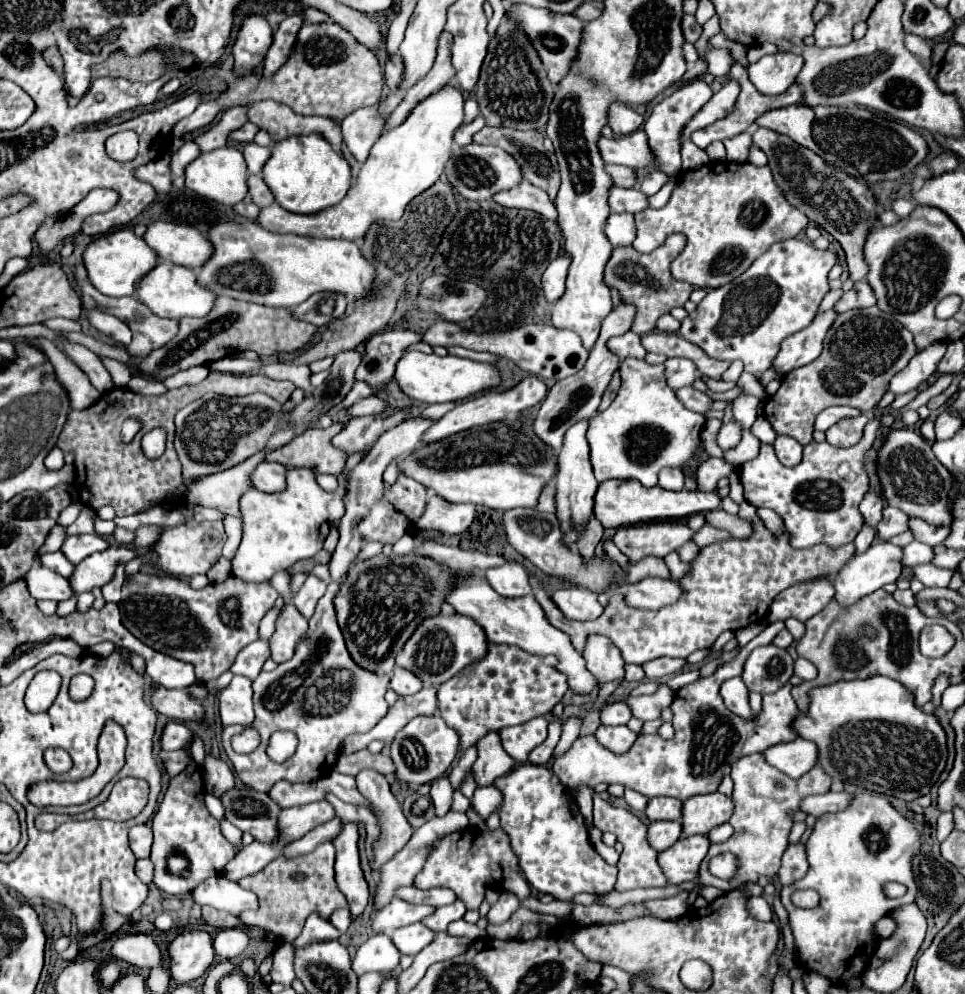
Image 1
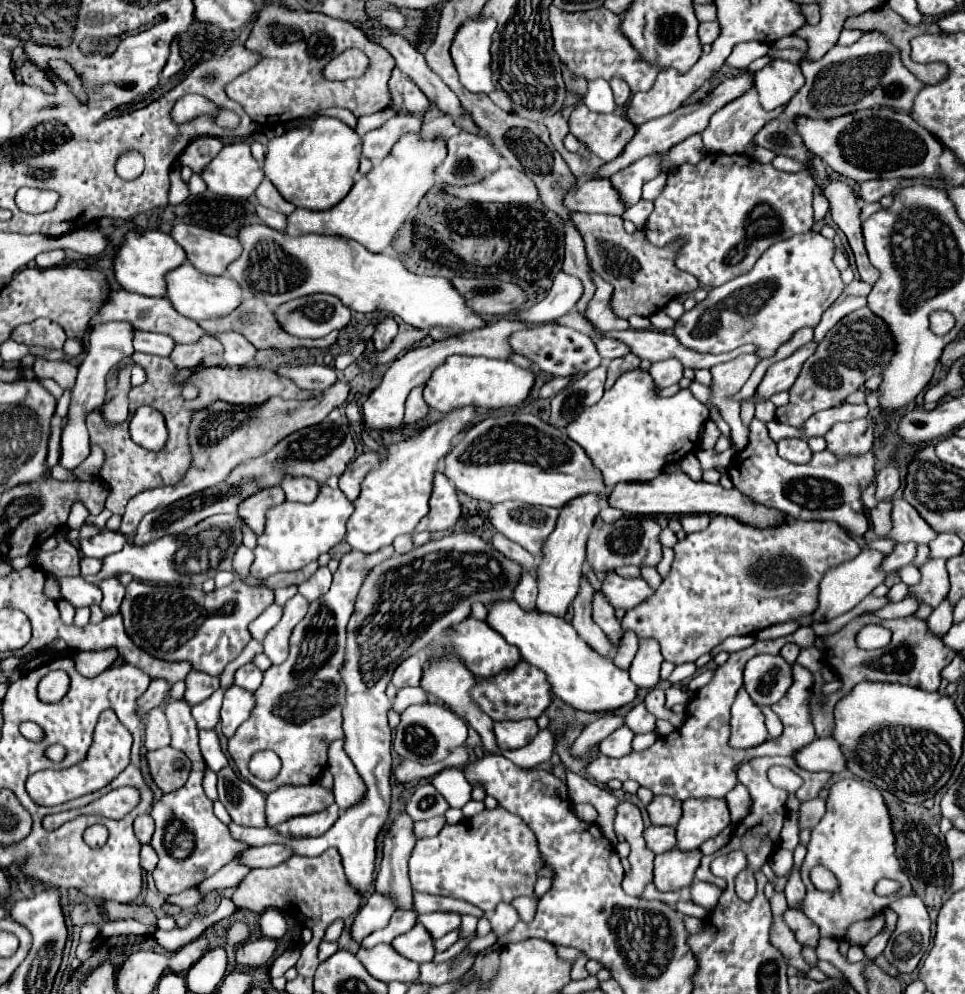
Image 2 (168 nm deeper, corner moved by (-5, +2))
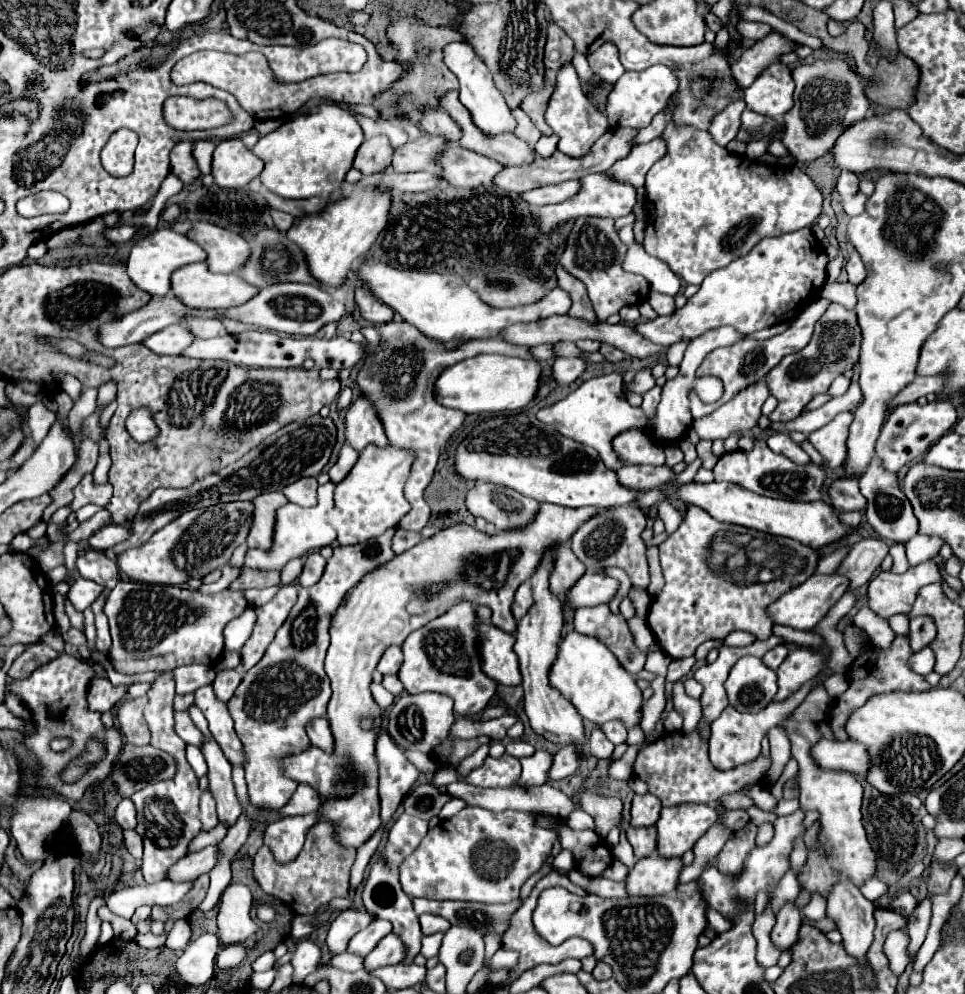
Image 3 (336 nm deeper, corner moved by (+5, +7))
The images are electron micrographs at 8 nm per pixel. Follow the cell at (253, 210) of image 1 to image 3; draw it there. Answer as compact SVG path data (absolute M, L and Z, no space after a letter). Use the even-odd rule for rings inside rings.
M272 211L272 219L274 219L274 225L278 227L278 231L282 231L282 233L286 233L294 223L294 217L288 213L282 213L282 211Z

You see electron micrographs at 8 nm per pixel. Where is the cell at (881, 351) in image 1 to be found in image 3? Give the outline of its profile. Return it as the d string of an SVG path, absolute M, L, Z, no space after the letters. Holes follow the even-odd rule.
M830 303L830 307L826 309L826 315L822 315L822 319L814 325L810 343L802 351L784 357L778 363L778 367L774 367L766 375L766 385L770 389L770 395L778 399L778 407L770 415L770 421L772 423L792 421L802 413L804 405L810 403L814 395L826 393L830 383L838 375L842 375L846 369L852 369L852 365L858 361L860 341L862 341L862 335L860 335L856 313L844 309L838 303Z

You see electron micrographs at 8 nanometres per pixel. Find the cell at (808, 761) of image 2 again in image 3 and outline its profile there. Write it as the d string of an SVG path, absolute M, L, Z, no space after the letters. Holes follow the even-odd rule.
M820 739L812 747L812 757L824 769L850 771L856 775L866 775L870 769L870 753L862 743L854 741L828 741Z

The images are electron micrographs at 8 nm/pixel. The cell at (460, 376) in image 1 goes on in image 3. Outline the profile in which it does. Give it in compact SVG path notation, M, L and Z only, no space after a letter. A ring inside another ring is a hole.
M478 355L448 367L436 381L436 393L444 397L444 407L460 409L468 415L524 409L538 393L542 367L536 361L504 355Z

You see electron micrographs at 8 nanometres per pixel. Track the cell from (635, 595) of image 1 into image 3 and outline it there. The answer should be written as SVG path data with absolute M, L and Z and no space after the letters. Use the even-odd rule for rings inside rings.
M584 573L574 587L566 593L564 605L578 609L578 607L592 607L608 603L618 589L618 581L608 575L596 575L596 573Z

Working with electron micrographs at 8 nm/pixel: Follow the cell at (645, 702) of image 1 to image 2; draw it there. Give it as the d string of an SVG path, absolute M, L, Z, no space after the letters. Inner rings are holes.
M644 702L636 704L626 714L626 724L632 728L634 734L638 734L638 732L652 732L654 730L654 722L656 722L656 718L654 718L654 714L650 714L646 710L646 704Z

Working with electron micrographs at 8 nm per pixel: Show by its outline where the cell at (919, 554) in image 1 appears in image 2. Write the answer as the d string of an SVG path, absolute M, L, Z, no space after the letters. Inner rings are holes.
M912 542L898 544L898 546L894 548L894 552L886 556L886 560L884 560L884 570L886 570L888 574L898 572L900 568L912 564L914 558L916 558L916 544L912 544Z

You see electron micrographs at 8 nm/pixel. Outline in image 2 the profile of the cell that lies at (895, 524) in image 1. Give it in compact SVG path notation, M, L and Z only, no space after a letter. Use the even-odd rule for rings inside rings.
M878 502L876 508L868 510L868 518L872 524L872 530L878 536L888 536L892 530L892 504L890 502Z

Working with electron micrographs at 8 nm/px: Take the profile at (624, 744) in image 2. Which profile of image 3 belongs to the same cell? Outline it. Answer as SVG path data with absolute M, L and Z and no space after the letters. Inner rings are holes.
M594 729L590 739L588 739L588 751L596 759L608 759L612 755L612 751L614 751L614 745L606 739L606 735L600 729Z

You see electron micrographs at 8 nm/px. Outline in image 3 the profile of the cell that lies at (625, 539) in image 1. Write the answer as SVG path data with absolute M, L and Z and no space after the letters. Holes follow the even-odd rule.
M634 505L604 509L596 517L588 519L572 535L570 547L586 567L590 567L590 569L620 567L630 577L634 589L646 591L650 585L650 575L648 575L648 563L646 563L646 543L640 537L644 527L646 527L646 519L644 519L642 511Z

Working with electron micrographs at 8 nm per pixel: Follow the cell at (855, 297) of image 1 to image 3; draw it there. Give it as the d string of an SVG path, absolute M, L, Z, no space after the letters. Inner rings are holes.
M818 299L814 301L806 311L802 311L802 315L798 315L798 319L780 335L774 335L772 339L766 339L766 341L756 341L756 339L744 339L736 345L730 345L730 347L722 347L722 349L716 349L712 351L704 363L698 367L696 371L696 377L706 377L706 375L714 375L718 377L722 383L724 383L724 395L716 401L716 403L702 403L700 398L694 391L689 394L690 411L692 411L692 417L694 419L700 419L700 417L706 417L710 415L712 411L716 411L720 405L724 405L726 401L730 401L738 391L750 387L750 385L756 385L760 383L768 373L770 369L774 369L782 357L790 355L790 353L798 353L800 349L806 347L806 343L810 341L812 337L812 331L814 331L814 323L820 319L820 315L826 311L828 307L828 299Z

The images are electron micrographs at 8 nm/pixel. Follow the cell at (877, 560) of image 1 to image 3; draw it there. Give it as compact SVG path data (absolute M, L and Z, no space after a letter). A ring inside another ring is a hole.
M812 575L802 585L790 589L780 599L776 599L768 607L768 617L774 625L788 625L794 629L810 631L830 611L830 607L846 593L846 589L848 589L848 579L842 575Z

